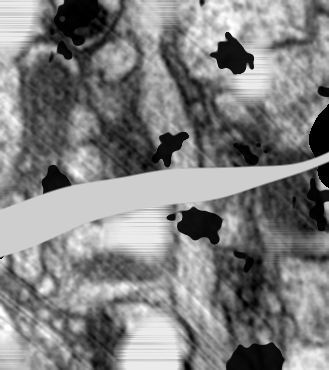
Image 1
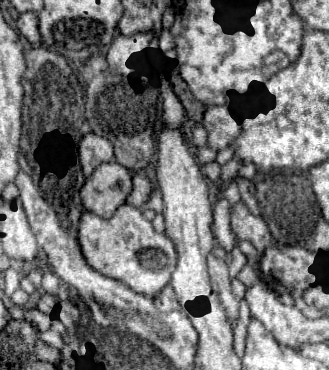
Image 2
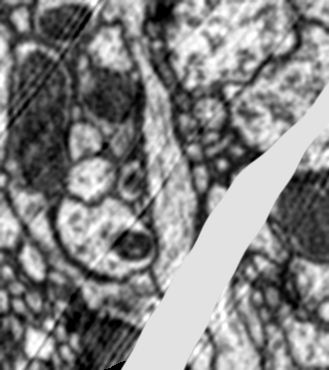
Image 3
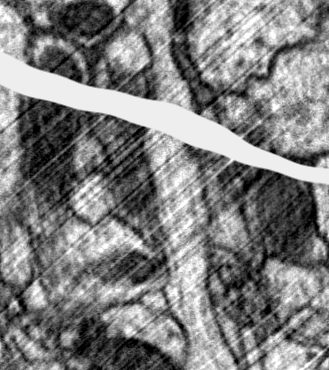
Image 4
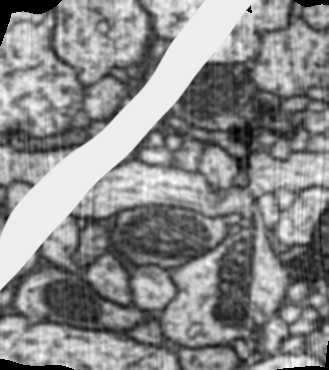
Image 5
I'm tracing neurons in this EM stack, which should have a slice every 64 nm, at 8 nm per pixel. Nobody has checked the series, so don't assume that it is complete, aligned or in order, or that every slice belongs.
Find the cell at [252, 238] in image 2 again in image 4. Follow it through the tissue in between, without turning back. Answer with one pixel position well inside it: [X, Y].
[228, 229]

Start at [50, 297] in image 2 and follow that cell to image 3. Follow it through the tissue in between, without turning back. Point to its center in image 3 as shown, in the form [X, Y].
[34, 298]

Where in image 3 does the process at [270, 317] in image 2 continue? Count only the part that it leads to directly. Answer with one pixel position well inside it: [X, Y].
[312, 348]

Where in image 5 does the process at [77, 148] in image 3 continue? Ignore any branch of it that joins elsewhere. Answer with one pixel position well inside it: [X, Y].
[108, 275]

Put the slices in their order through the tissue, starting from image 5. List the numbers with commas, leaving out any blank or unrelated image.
5, 1, 4, 3, 2

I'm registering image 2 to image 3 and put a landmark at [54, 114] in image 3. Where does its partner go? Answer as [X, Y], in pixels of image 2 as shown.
[66, 122]

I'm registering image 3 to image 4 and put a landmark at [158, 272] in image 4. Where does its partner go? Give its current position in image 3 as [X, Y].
[146, 249]

